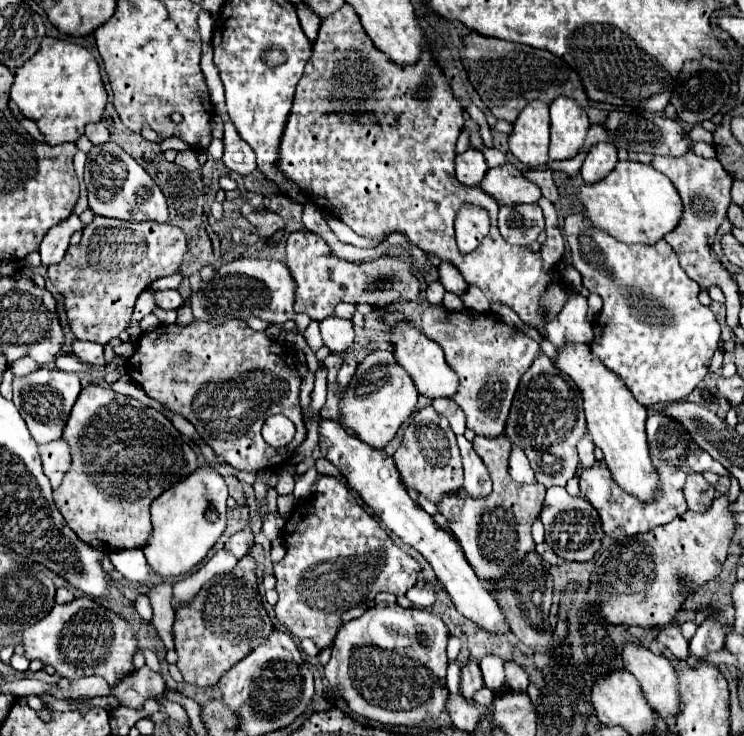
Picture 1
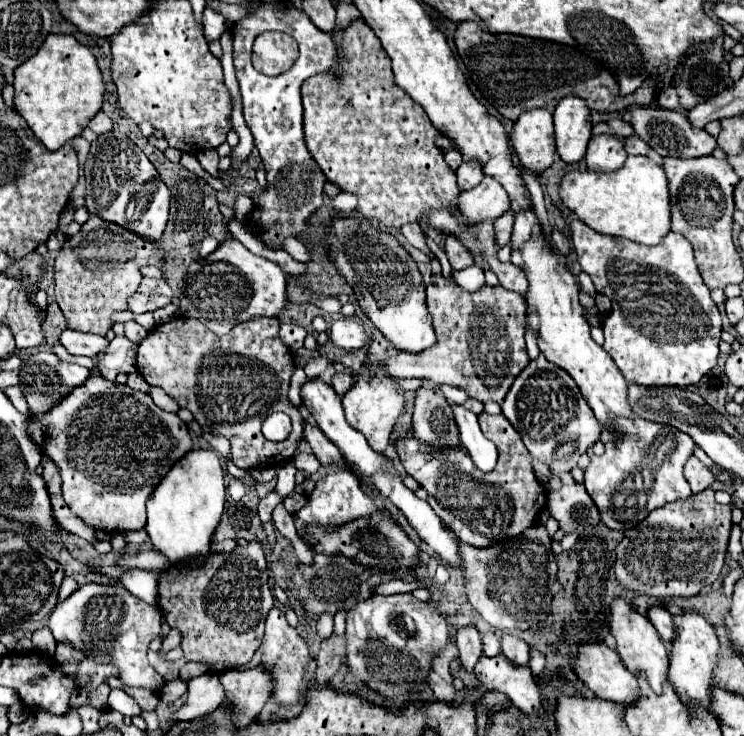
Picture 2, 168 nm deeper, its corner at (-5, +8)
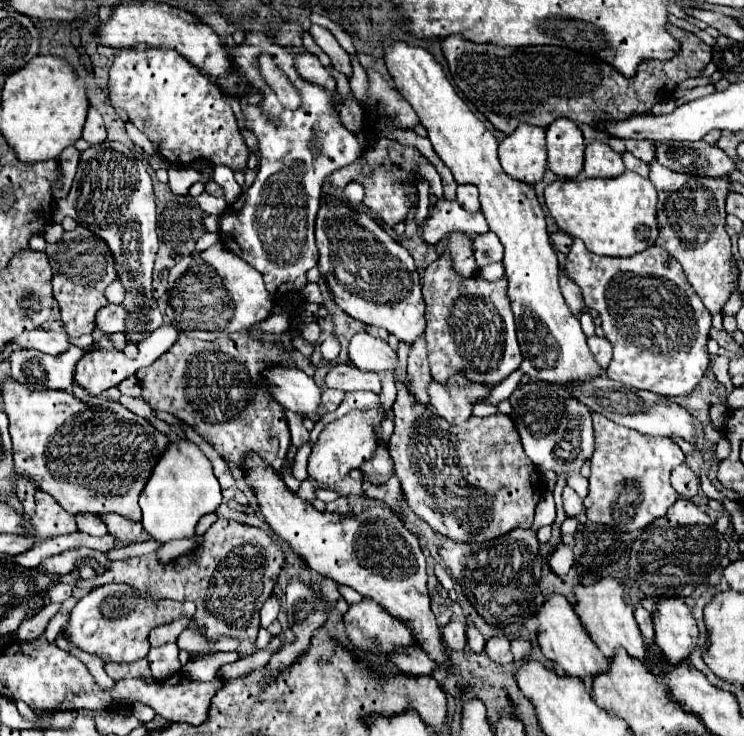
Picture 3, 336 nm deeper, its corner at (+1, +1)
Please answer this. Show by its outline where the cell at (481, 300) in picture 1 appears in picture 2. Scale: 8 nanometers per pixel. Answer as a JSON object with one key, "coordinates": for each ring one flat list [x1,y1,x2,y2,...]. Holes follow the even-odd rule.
{"coordinates":[[469,266,467,270,453,270,453,280,467,292,477,292,485,286,483,270,477,266]]}

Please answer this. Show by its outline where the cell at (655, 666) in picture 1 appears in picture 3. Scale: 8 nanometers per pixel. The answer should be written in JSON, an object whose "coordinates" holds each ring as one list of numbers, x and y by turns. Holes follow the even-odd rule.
{"coordinates":[[601,579,589,587,577,585,575,599,577,599,575,613,603,655,611,657,617,647,623,647,635,659,639,659,639,661,647,659,647,645,645,645,643,635,635,623,631,599,627,595,625,585,619,579]]}

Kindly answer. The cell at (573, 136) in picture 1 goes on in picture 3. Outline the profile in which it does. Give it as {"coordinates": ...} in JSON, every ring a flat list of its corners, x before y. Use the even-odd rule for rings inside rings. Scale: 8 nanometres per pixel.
{"coordinates":[[557,119,547,129,549,147,549,169,559,175,573,179,583,169,583,133,571,119]]}

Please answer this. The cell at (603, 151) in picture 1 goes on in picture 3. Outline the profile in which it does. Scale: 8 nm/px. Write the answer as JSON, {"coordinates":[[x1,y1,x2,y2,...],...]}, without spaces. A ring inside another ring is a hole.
{"coordinates":[[595,141,585,149,585,175,587,177,619,177,625,171,621,155,607,143]]}

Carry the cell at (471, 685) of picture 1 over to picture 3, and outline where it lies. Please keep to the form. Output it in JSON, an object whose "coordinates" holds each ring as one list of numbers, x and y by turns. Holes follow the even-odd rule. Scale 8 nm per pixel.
{"coordinates":[[449,621,443,629,441,629,443,641,449,649,453,651,461,651,467,647,467,635,465,635,465,623,459,621]]}

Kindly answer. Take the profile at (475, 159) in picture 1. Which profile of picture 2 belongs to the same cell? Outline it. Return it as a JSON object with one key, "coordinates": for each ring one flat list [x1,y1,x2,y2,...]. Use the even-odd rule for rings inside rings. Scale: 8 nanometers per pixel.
{"coordinates":[[467,160,457,168,457,182,463,190,475,188,483,180,483,168,479,160]]}

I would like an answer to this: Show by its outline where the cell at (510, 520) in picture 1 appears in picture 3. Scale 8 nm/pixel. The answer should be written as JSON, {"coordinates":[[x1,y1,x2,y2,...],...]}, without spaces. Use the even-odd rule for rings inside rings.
{"coordinates":[[395,379,395,385,395,429,389,437,389,453,395,461,395,475,401,481,403,497,415,515,427,521,443,537,461,543,489,541,509,533,511,529,531,527,535,507,543,493,543,477,531,459,527,459,511,417,503,413,491,417,471,415,463,427,453,427,429,407,419,405,405,383]]}

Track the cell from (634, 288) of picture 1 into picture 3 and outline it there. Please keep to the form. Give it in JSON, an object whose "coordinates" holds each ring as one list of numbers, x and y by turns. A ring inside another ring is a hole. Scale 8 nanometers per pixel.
{"coordinates":[[575,239,563,271,567,271,567,277,579,285,585,305,599,313,605,337,613,345,613,361,607,369,607,377,663,397,679,397,695,389,709,365,707,339,711,329,711,313,703,307,703,301,689,285,679,261,657,245,633,257,599,257,587,251,583,241]]}

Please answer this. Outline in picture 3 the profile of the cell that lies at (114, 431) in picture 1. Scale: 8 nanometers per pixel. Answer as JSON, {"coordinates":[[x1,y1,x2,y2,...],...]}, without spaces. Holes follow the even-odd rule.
{"coordinates":[[11,377,1,383,1,393,3,411,9,417,15,471,19,471,21,477,31,479,37,489,53,495,53,499,71,515,83,511,95,515,119,513,127,519,141,521,137,497,169,443,163,433,149,425,147,419,127,411,121,403,113,403,109,399,101,403,101,397,93,397,91,403,83,403,67,391,29,391]]}

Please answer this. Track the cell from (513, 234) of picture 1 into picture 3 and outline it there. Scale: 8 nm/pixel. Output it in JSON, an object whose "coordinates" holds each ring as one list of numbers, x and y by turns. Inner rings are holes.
{"coordinates":[[483,233,475,237,473,241,473,251,475,251,475,261,479,267,485,267,489,263,499,263,503,257,503,245,499,243,495,233]]}

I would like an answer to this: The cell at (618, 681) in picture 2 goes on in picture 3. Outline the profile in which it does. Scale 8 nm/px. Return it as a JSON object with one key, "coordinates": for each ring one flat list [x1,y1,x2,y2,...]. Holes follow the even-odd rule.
{"coordinates":[[551,595,539,609,537,609,537,619,539,619,539,629,537,629,537,641,543,651,543,655,549,661,555,661,555,665,571,677,577,677,585,683,591,683,593,677,599,671,607,671,609,659,597,649,597,645,591,641,591,637,585,633,581,621,577,619,571,603,563,595]]}

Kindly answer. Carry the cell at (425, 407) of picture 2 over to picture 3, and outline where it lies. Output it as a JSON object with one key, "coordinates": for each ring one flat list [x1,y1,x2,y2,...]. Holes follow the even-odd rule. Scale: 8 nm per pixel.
{"coordinates":[[421,335,419,339,415,339,415,343,409,349,409,375,413,377,409,389,411,393,417,397,419,403,429,405,429,397,427,397,427,383,431,381,431,373,427,367,427,341,425,335]]}

